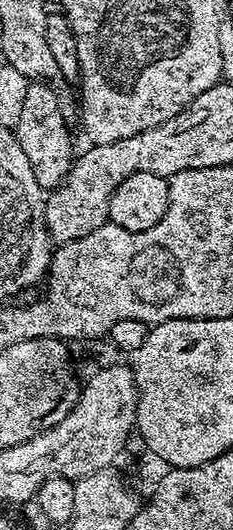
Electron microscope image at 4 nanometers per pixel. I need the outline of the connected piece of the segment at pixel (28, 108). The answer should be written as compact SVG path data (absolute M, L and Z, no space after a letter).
M32 81L25 86L22 97L22 114L16 118L16 140L18 145L22 145L22 153L26 153L26 158L30 160L30 169L34 169L34 177L38 181L41 189L55 189L63 183L72 167L74 150L72 151L72 137L69 133L70 126L62 119L58 113L57 98L54 97L54 89L49 87L47 82Z

